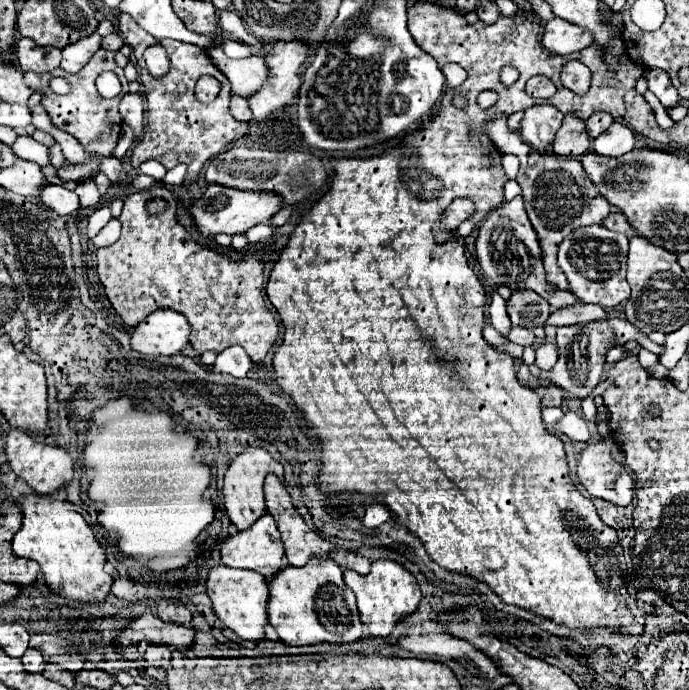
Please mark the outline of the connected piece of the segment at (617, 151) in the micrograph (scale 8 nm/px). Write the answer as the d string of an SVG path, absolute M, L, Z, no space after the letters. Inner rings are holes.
M614 122L606 132L602 132L594 142L592 142L592 148L596 154L600 156L622 156L626 152L630 152L634 148L634 132L620 124L620 122Z

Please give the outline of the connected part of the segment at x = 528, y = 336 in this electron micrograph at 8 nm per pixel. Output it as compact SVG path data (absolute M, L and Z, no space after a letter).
M514 326L510 336L508 336L512 342L518 342L522 346L532 346L536 342L536 336L532 334L532 330L526 330L526 328L520 328L520 326Z

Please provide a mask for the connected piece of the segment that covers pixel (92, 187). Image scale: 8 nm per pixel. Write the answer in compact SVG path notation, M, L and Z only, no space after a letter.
M84 180L74 190L80 198L80 208L96 208L100 204L100 194L94 180Z

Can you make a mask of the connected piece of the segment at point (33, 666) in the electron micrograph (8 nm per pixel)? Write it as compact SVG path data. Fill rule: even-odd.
M28 650L24 656L22 656L22 662L26 664L26 668L28 668L28 672L42 672L42 656L40 656L40 652L38 650Z

